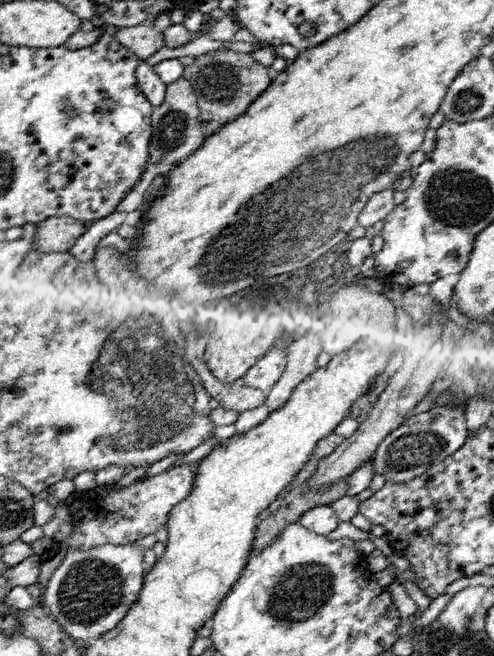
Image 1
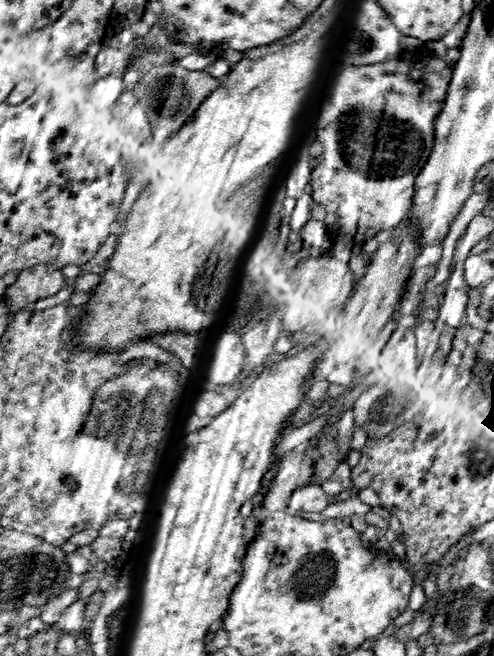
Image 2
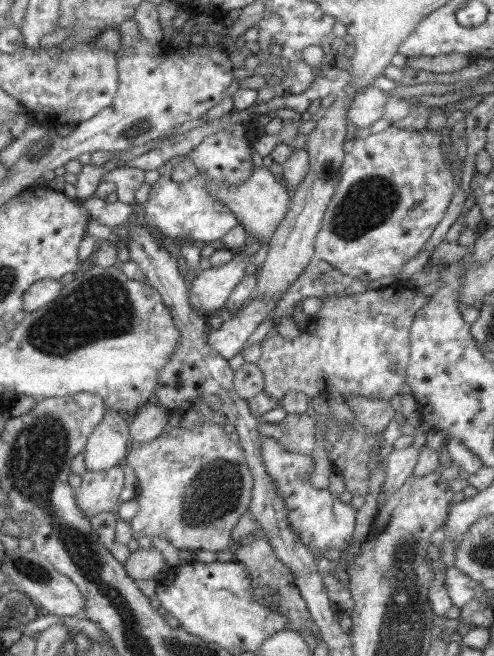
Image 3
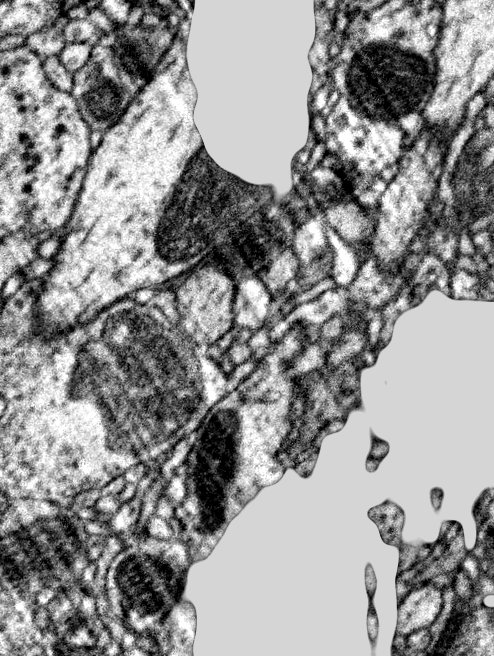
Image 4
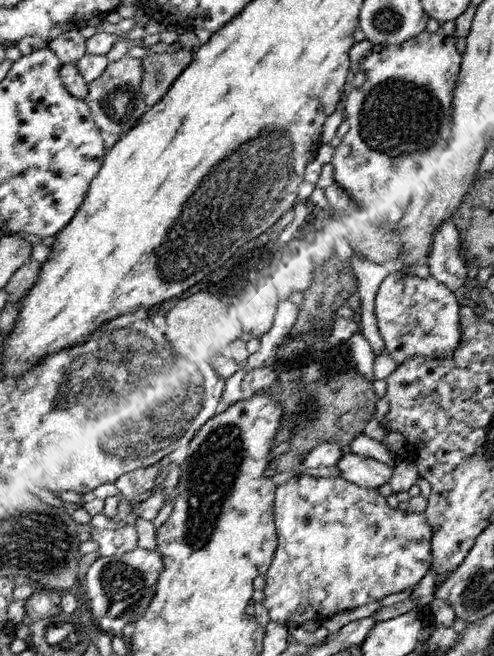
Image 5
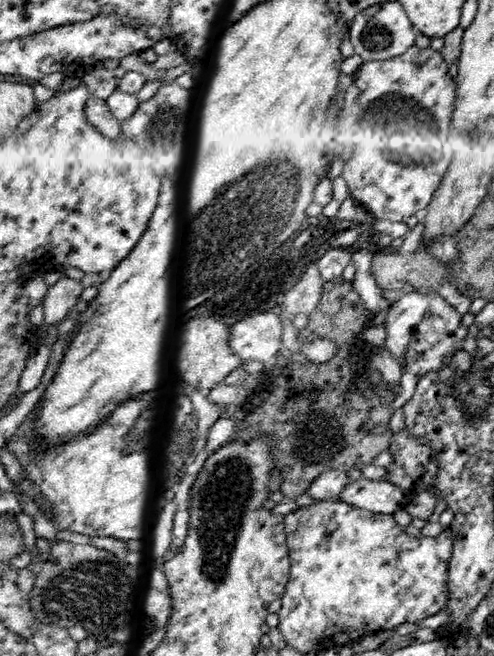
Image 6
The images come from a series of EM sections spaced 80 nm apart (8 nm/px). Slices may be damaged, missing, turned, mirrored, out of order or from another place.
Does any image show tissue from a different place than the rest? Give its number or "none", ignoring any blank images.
3

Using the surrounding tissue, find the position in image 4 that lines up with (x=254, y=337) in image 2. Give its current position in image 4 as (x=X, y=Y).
(x=271, y=283)

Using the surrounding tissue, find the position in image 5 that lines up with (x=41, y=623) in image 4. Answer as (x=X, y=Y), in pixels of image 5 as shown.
(x=20, y=617)

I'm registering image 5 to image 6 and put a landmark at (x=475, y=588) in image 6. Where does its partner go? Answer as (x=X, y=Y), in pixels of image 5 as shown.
(x=450, y=564)

